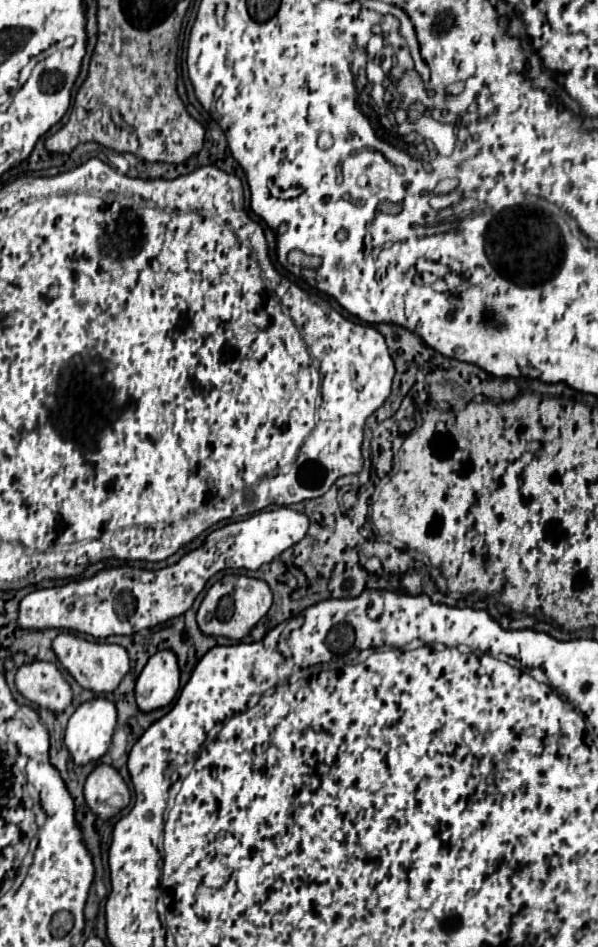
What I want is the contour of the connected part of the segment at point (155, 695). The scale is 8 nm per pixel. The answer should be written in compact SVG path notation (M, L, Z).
M171 649L157 651L141 671L135 685L135 699L141 711L153 711L173 701L179 691L179 665Z

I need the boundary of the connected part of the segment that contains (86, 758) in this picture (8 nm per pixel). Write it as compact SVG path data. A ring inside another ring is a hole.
M95 697L77 707L65 729L65 745L77 765L101 759L117 725L113 701Z

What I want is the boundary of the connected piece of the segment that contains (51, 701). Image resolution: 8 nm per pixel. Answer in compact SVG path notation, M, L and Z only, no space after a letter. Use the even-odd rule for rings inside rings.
M35 659L35 661L23 663L17 669L15 685L25 699L41 707L47 707L53 713L63 711L73 699L71 687L65 681L61 669L51 661Z

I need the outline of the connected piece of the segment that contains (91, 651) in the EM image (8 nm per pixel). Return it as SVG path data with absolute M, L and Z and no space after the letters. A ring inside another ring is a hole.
M59 633L53 639L53 651L59 663L75 677L75 681L83 689L91 689L95 693L111 693L129 671L129 655L125 647L115 643L95 643L95 641L77 637L73 633Z

